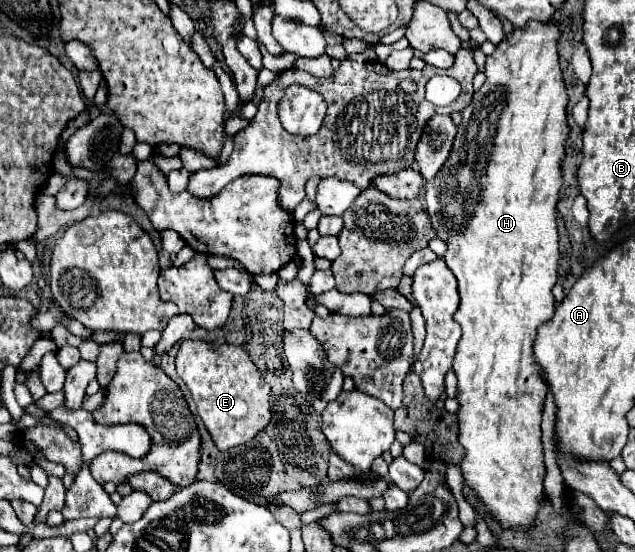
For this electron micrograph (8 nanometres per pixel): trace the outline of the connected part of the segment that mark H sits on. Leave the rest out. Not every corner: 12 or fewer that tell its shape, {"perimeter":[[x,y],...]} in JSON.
{"perimeter":[[560,21],[486,57],[428,213],[458,279],[462,473],[544,495],[570,135]]}

